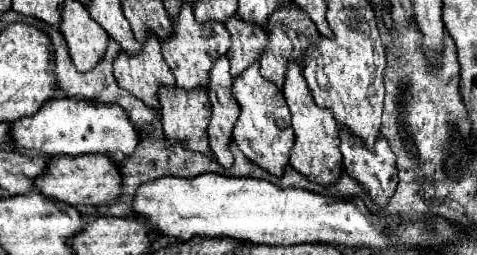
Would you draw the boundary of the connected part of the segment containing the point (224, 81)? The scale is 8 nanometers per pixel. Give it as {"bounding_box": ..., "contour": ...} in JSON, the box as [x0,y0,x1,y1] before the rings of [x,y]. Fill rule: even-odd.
{"bounding_box":[208,56,238,168],"contour":[[[226,56],[214,62],[210,76],[212,76],[208,86],[208,96],[212,104],[212,120],[208,126],[210,148],[222,168],[232,168],[234,156],[230,152],[230,140],[234,124],[238,120],[238,102],[234,100],[234,96],[230,96],[230,80],[234,78],[230,74],[230,64]]]}

